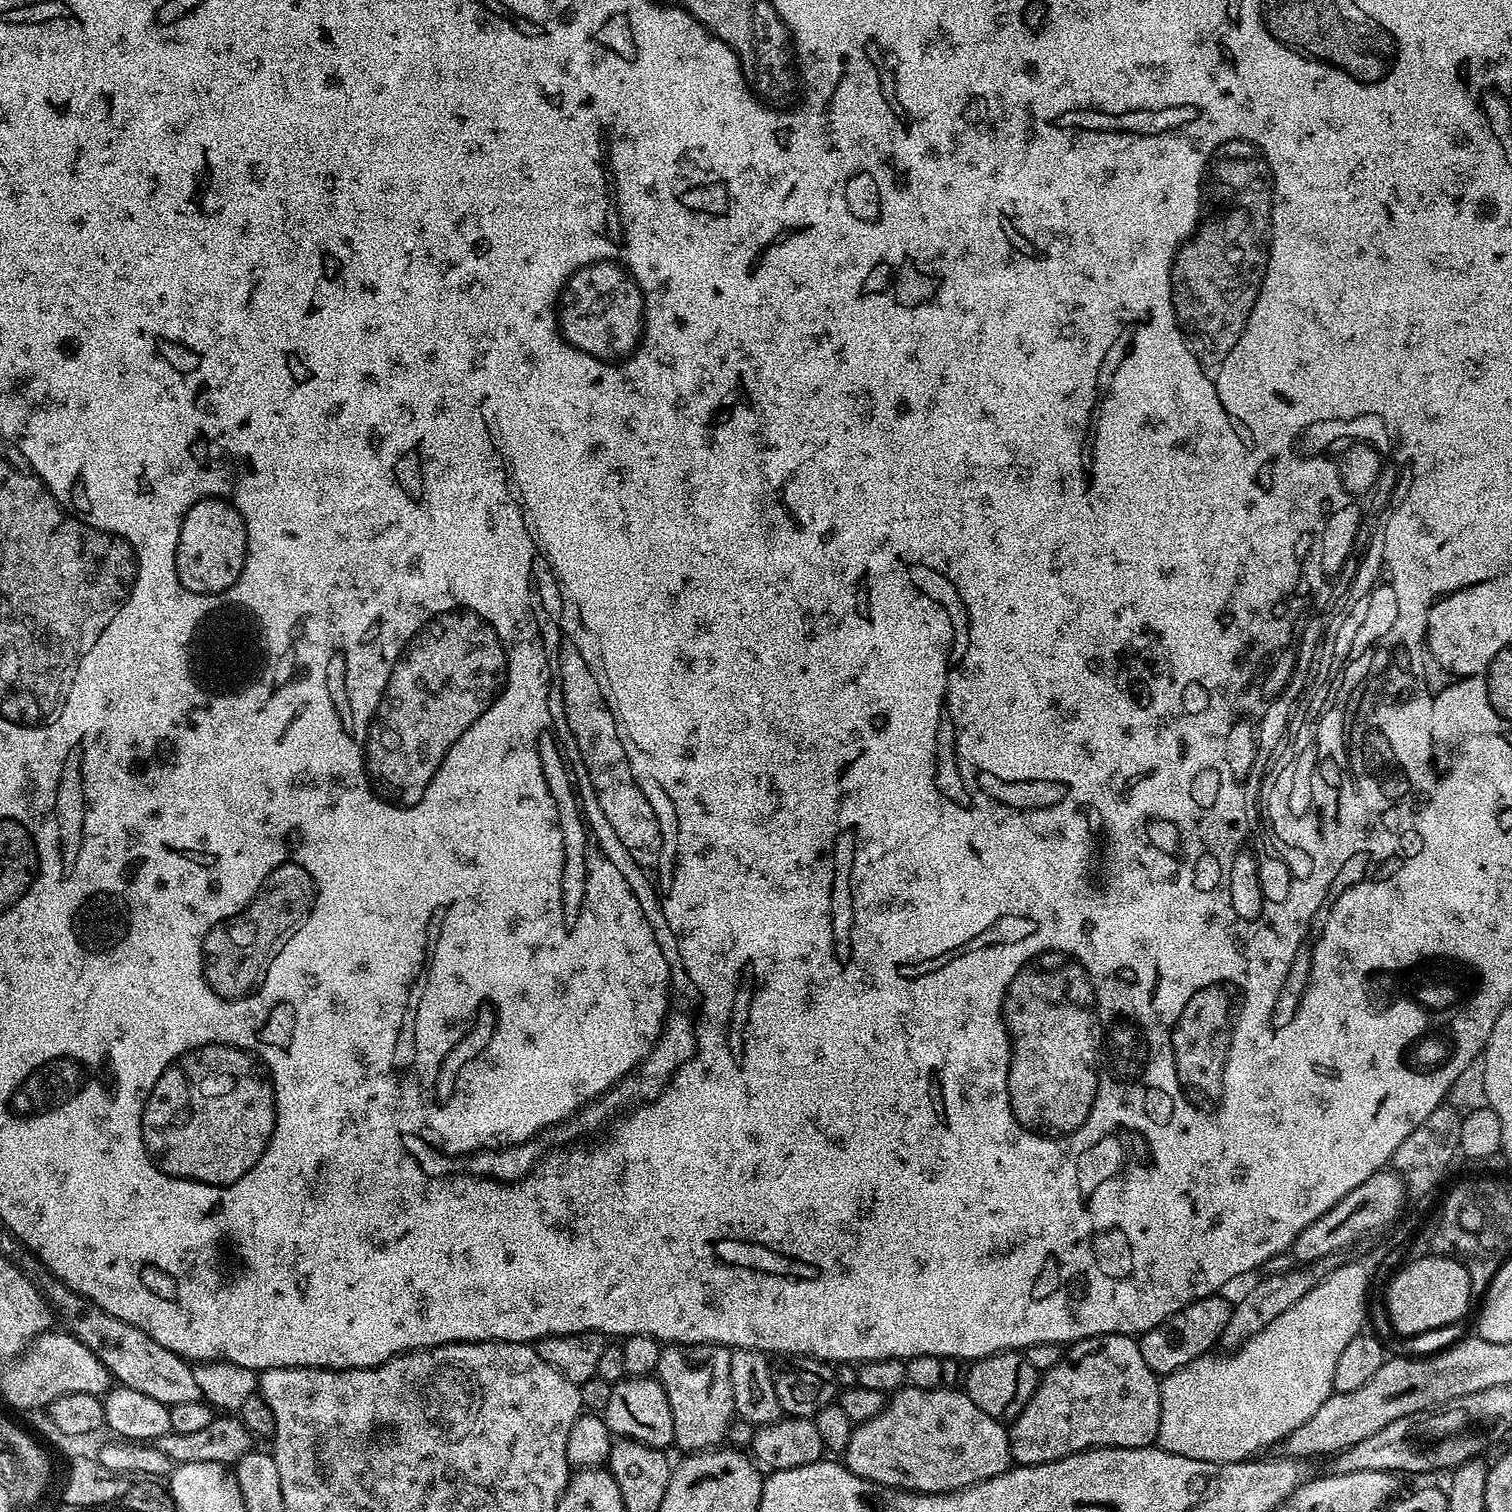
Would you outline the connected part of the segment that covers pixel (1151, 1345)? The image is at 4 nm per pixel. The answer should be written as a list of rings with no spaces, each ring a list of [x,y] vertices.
[[[1223,1295],[1207,1296],[1198,1302],[1188,1304],[1178,1314],[1166,1318],[1154,1330],[1143,1333],[1139,1337],[1142,1358],[1146,1366],[1156,1373],[1157,1377],[1169,1376],[1174,1370],[1194,1362],[1200,1356],[1209,1355],[1220,1343],[1222,1330],[1226,1330],[1226,1322],[1230,1322],[1232,1304],[1223,1300]]]

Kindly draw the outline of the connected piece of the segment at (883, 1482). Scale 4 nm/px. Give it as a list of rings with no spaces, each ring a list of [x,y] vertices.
[[[905,1386],[891,1393],[889,1400],[892,1401],[877,1416],[853,1427],[842,1462],[854,1474],[885,1488],[899,1488],[901,1492],[956,1492],[1013,1467],[1008,1428],[997,1417],[978,1410],[967,1392],[947,1386],[930,1390]]]

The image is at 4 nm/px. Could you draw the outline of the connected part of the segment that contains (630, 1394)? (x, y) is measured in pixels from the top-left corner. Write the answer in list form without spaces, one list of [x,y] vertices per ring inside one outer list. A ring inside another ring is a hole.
[[[628,1376],[627,1378],[618,1381],[617,1384],[611,1385],[607,1389],[608,1391],[608,1401],[604,1404],[604,1409],[602,1409],[602,1415],[608,1431],[612,1433],[613,1437],[623,1438],[626,1440],[637,1440],[639,1444],[648,1444],[651,1448],[658,1448],[661,1450],[667,1449],[674,1441],[674,1418],[670,1415],[670,1398],[666,1398],[666,1390],[660,1384],[660,1381],[653,1378],[652,1376]]]

